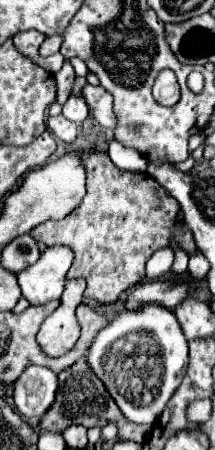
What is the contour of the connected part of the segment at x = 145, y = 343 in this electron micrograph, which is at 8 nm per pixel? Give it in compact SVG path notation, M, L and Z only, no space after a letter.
M148 304L138 312L120 312L98 332L88 350L88 364L104 382L122 414L134 424L152 426L180 386L189 363L189 348L172 310Z

